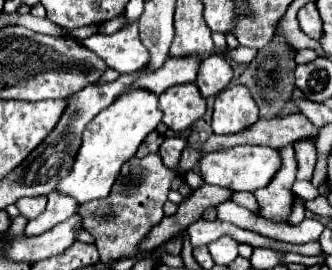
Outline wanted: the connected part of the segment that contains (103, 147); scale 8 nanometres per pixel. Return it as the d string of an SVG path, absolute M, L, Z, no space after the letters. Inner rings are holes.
M146 88L126 90L122 96L114 100L114 104L98 112L98 116L94 116L94 120L86 126L74 168L70 176L66 176L62 184L58 184L58 190L74 196L78 204L84 204L96 198L106 198L120 172L120 166L136 154L142 140L152 130L156 130L160 120L162 120L162 112L158 108L158 96L154 92Z

